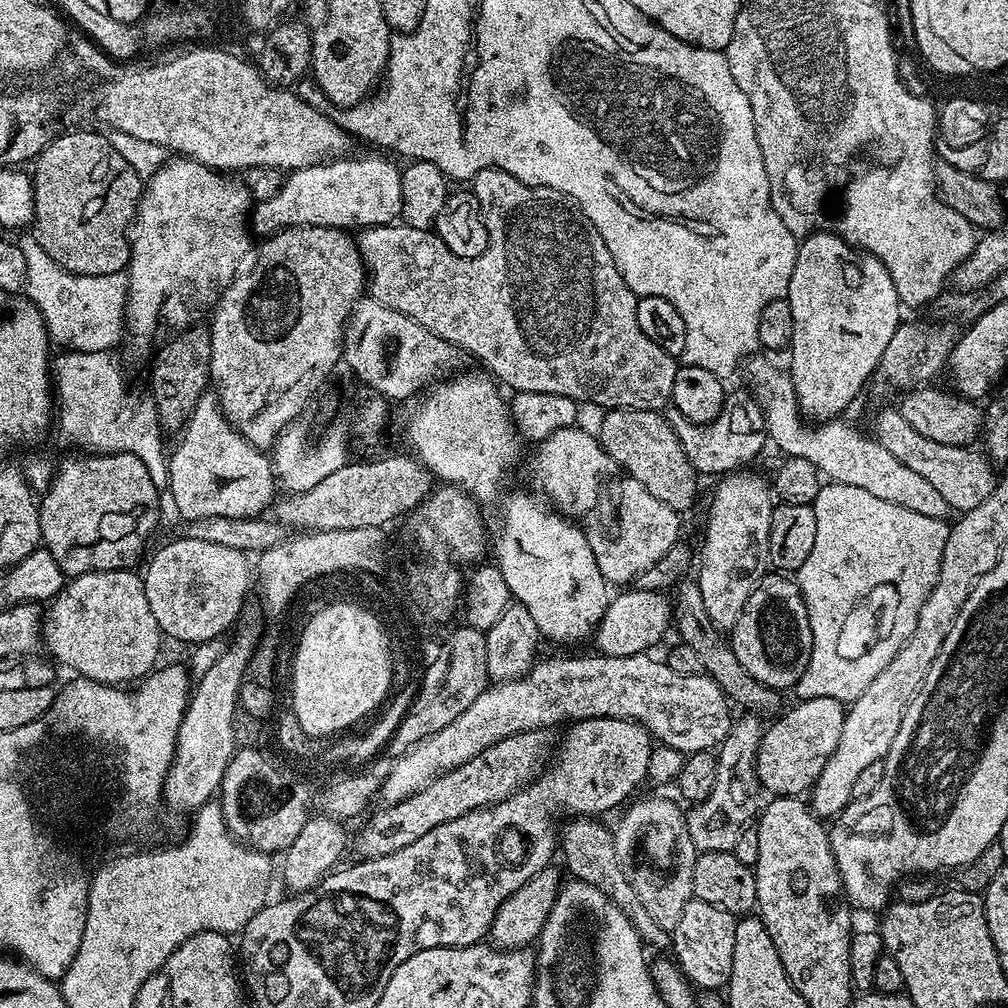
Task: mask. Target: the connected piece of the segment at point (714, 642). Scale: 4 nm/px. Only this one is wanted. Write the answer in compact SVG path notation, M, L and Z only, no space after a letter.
M685 578L675 585L670 596L674 613L674 628L680 631L679 643L690 646L694 654L698 654L700 667L724 692L725 697L730 698L733 705L741 704L741 709L752 714L776 714L781 711L781 693L775 688L767 688L762 682L750 678L746 670L742 670L742 662L734 658L732 645L726 639L725 633L714 622L710 622L710 614L706 614L706 605L702 603L702 590L695 579Z

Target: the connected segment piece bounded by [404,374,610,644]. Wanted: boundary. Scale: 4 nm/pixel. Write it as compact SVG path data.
M457 374L441 379L419 397L420 405L409 414L408 421L404 424L404 436L413 448L409 449L416 459L431 470L437 481L464 489L483 505L496 504L492 508L492 520L490 516L491 555L496 555L494 563L500 569L502 578L506 578L506 586L512 591L512 600L530 610L541 637L547 641L561 640L564 644L571 640L584 640L587 636L589 639L595 633L610 599L610 585L596 565L593 541L588 540L587 534L576 525L579 523L561 516L539 495L531 496L530 493L516 488L513 492L504 492L500 496L500 479L519 460L522 437L512 425L509 401L500 397L501 389L497 381L487 375L464 375Z

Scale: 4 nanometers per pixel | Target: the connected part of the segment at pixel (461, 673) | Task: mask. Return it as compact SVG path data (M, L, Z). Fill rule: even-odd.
M461 626L461 628L453 627L451 631L452 633L445 635L443 637L443 641L446 644L444 647L443 655L440 655L439 660L436 660L435 664L432 666L431 672L428 672L428 676L426 681L424 682L424 687L422 689L418 689L414 695L411 697L412 705L407 705L408 712L408 720L404 721L404 724L401 725L399 730L395 730L393 732L393 736L388 740L386 745L386 752L389 752L389 757L395 758L397 756L401 756L402 754L406 754L406 750L410 750L415 744L418 742L422 742L426 738L430 738L430 734L438 734L438 730L443 730L445 726L450 726L450 722L454 722L454 718L458 718L458 714L462 714L462 710L466 710L466 706L470 706L470 702L474 702L474 698L478 698L478 694L482 694L484 689L489 687L490 681L488 679L488 671L486 670L486 638L484 637L484 633L478 631L476 628L469 628L467 626Z

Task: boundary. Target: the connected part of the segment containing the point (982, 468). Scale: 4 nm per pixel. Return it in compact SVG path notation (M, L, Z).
M892 406L878 413L870 432L907 469L926 478L948 503L949 509L957 508L957 513L963 514L974 510L974 506L982 506L982 502L986 502L986 498L994 494L998 472L995 472L997 469L993 461L983 451L971 452L973 449L968 446L943 444L934 442L934 438L922 438L922 434L918 434L918 430L914 430L914 426L910 426L910 422L902 418L899 407Z

